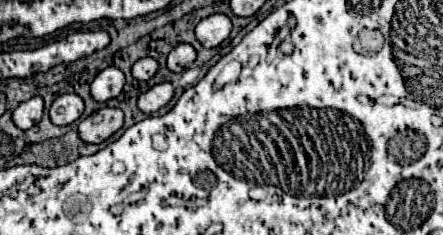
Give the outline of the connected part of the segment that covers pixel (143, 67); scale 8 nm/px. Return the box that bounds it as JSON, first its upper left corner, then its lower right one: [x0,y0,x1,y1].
[132,58,158,80]

